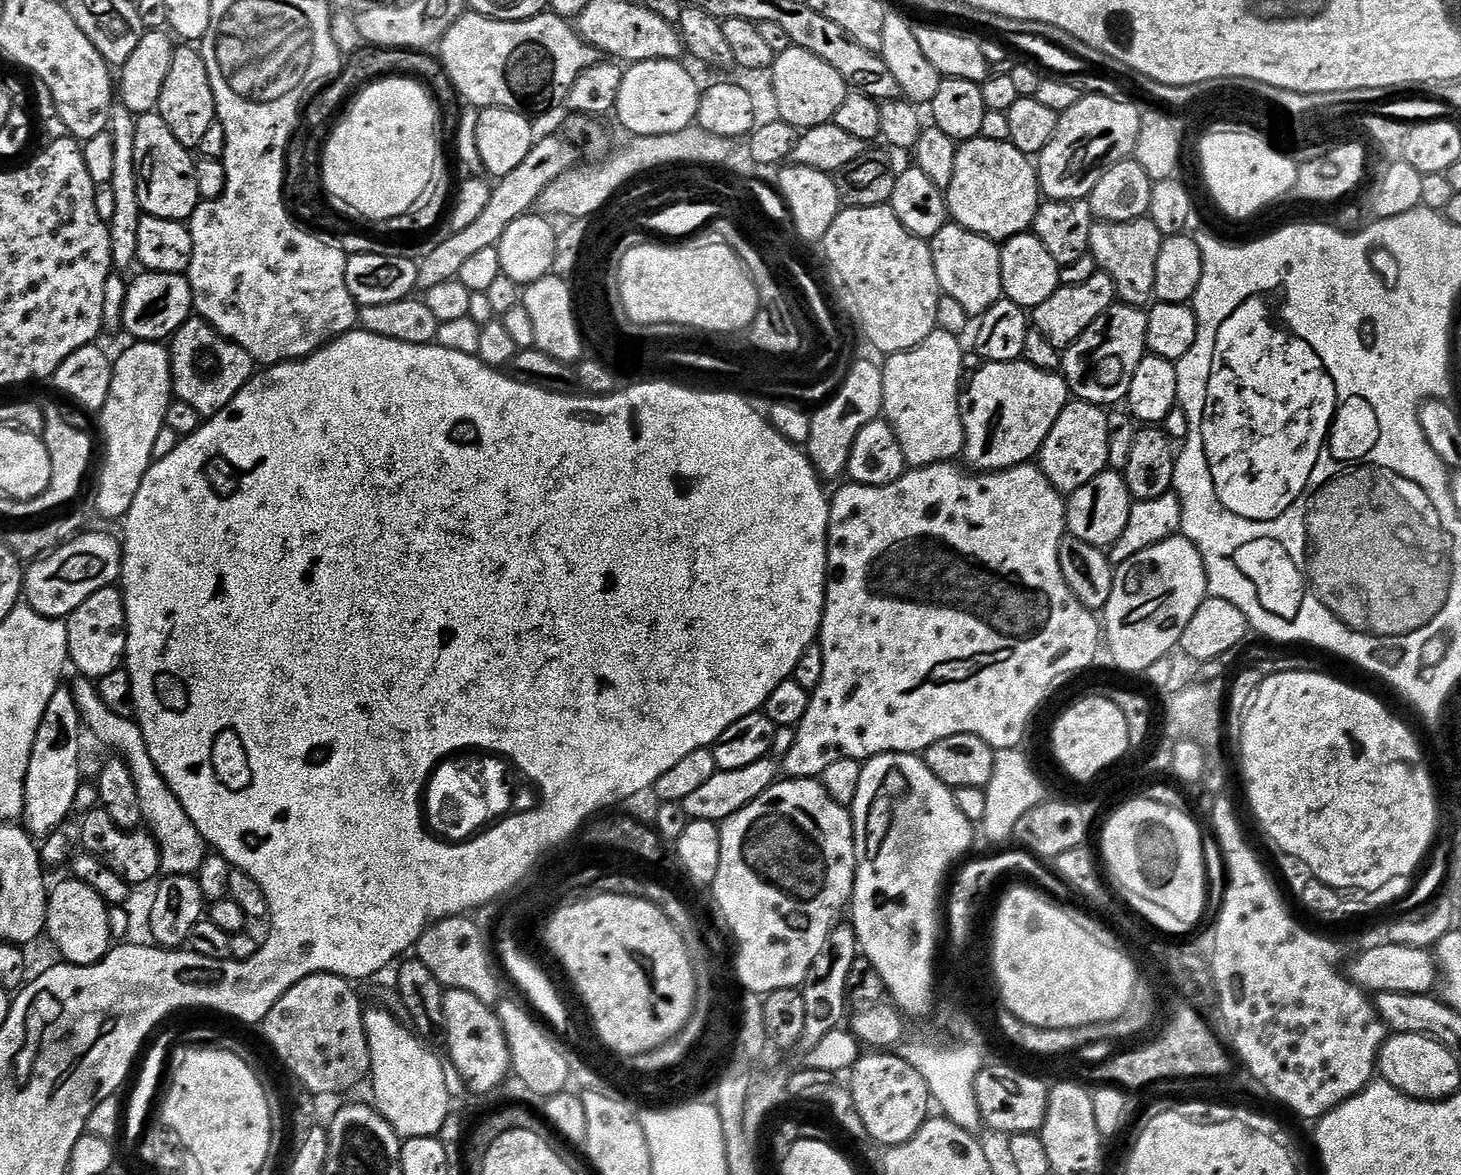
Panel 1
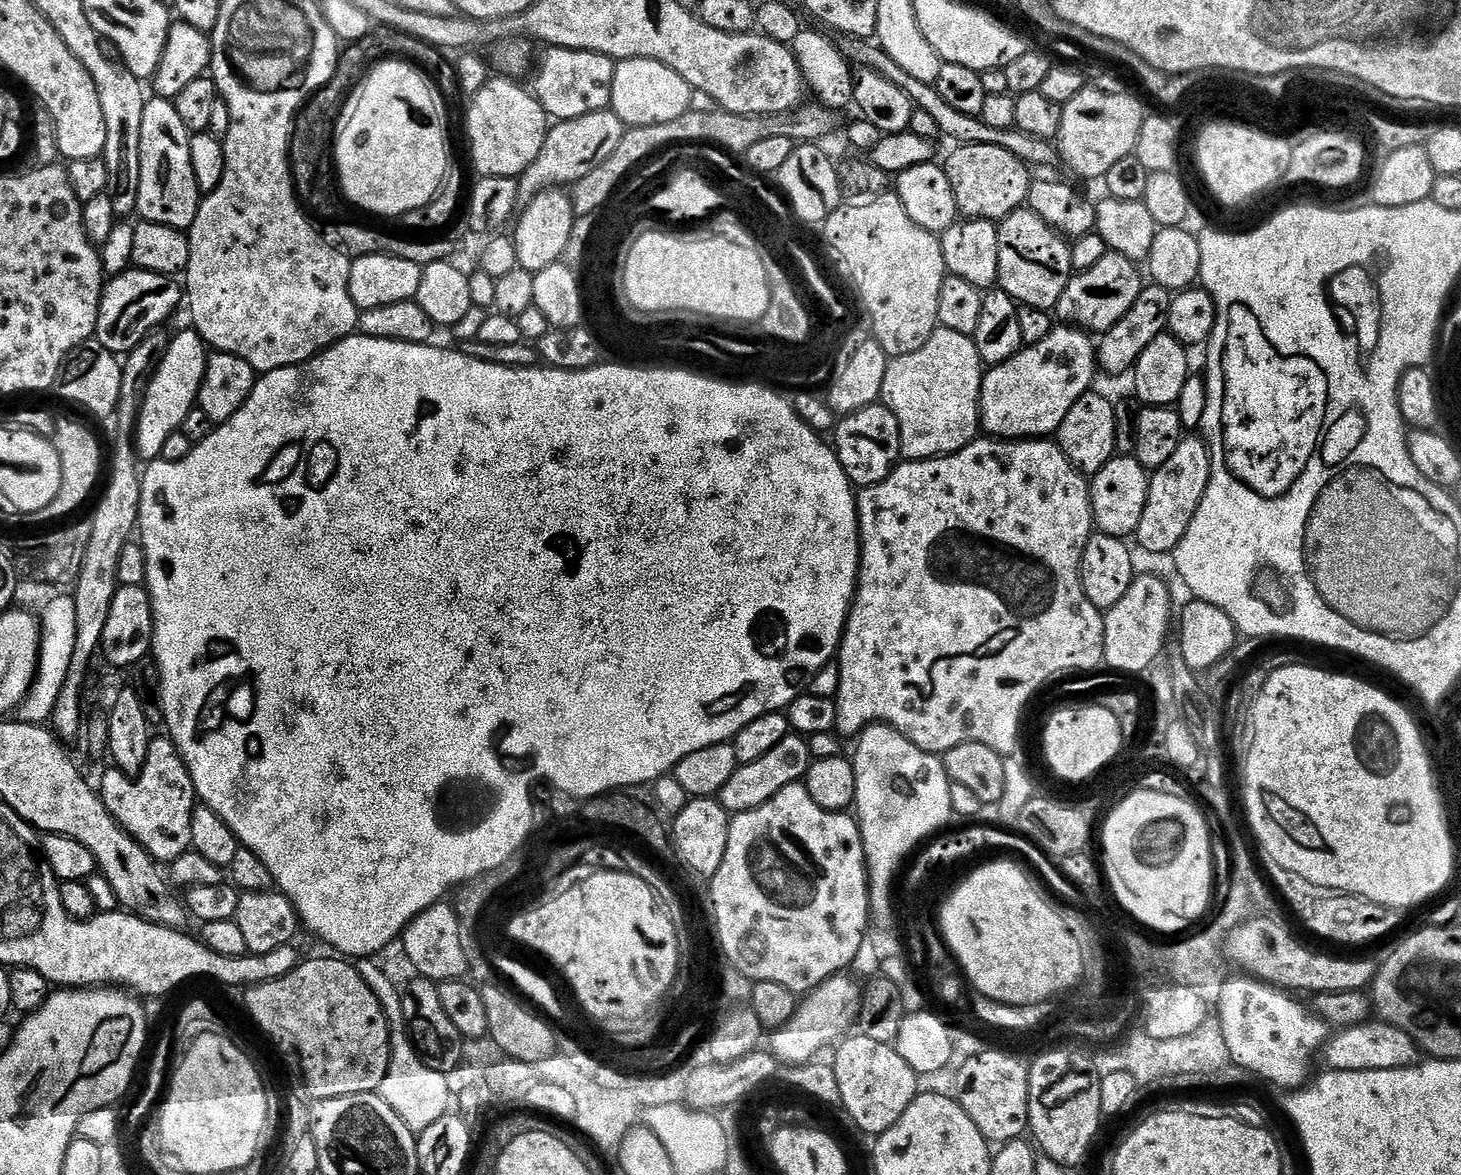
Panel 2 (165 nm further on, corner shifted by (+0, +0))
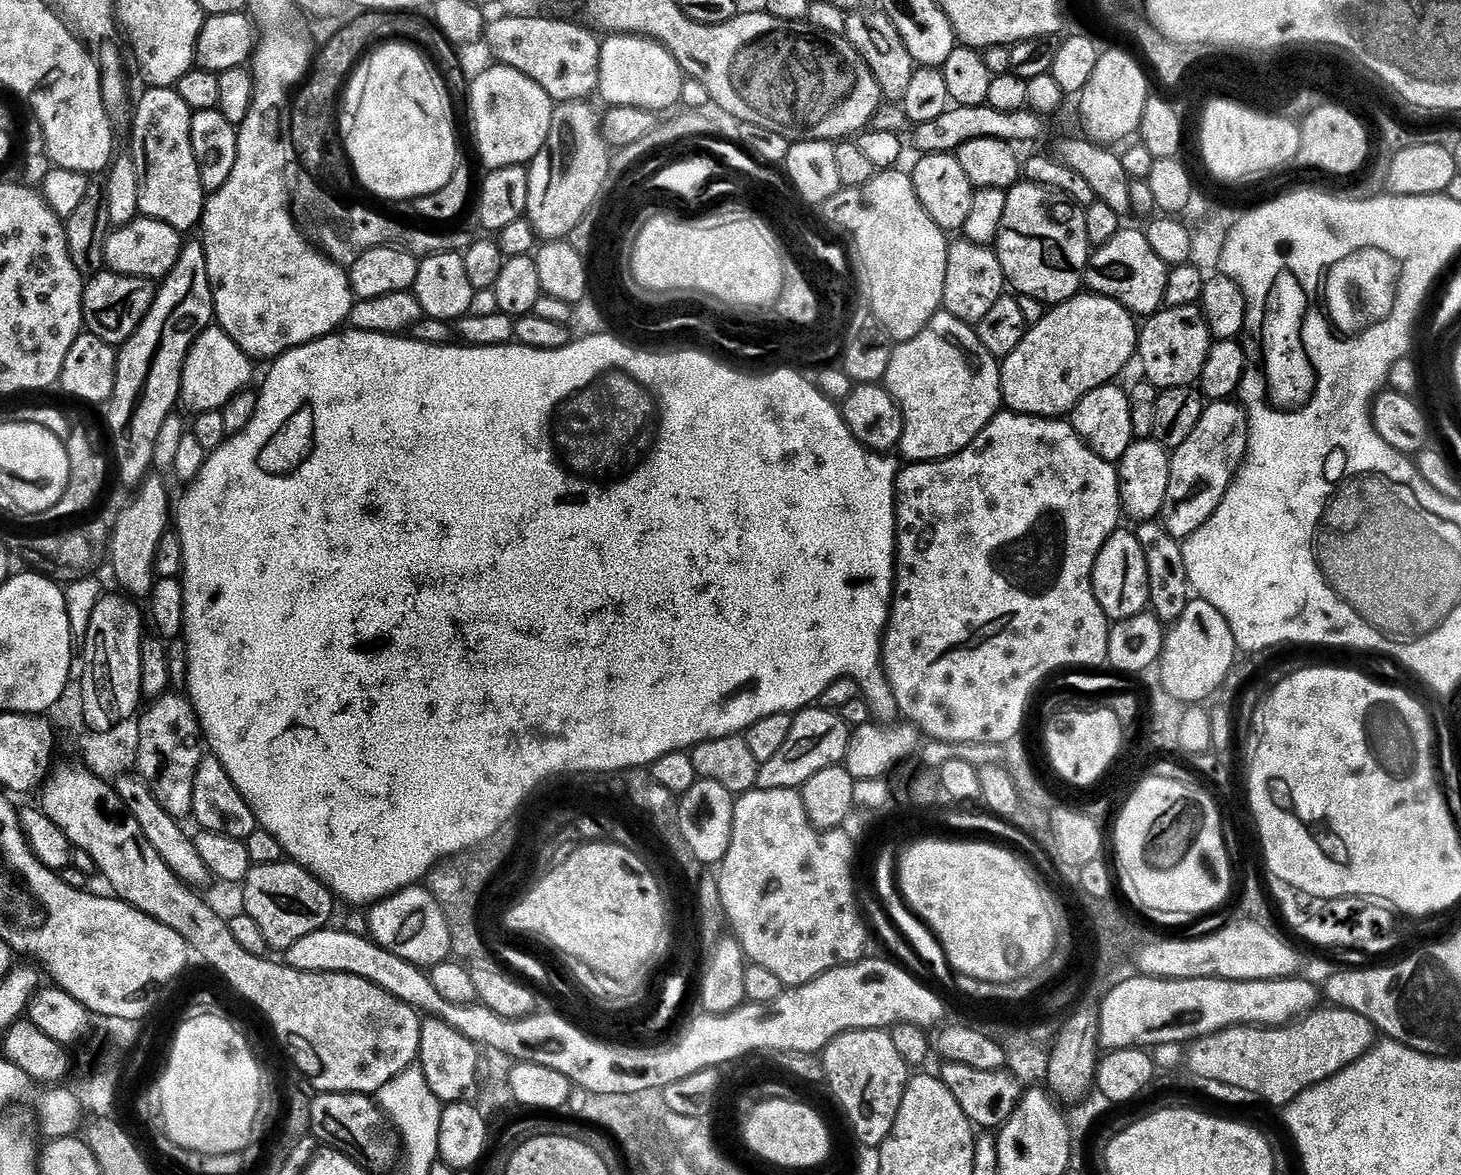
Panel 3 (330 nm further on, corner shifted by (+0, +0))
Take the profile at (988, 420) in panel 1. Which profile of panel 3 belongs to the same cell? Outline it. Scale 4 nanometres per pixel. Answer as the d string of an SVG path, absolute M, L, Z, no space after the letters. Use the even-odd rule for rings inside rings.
M1077 294L1070 300L1064 300L1061 304L1049 307L1048 312L1040 321L1033 323L1028 329L1028 333L1022 338L1022 342L1018 342L1018 346L1010 355L1003 357L1000 366L1000 389L1004 395L1003 407L1009 412L1021 412L1024 416L1043 416L1045 418L1064 418L1071 413L1078 401L1086 398L1086 394L1090 394L1090 390L1098 390L1098 386L1103 384L1111 384L1117 379L1116 375L1127 366L1133 363L1134 357L1138 352L1138 320L1132 313L1127 312L1123 306L1116 300L1111 300L1105 296L1097 296L1095 294Z

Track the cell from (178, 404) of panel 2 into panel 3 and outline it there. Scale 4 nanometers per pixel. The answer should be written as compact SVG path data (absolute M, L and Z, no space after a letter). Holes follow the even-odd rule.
M218 326L207 328L197 335L188 351L180 383L180 400L192 414L223 410L252 380L253 361Z

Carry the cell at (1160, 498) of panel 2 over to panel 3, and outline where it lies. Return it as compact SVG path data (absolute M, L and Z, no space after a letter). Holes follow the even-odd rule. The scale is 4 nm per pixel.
M1211 401L1205 407L1202 418L1198 418L1198 426L1190 430L1190 438L1186 438L1182 446L1175 448L1168 462L1170 482L1166 482L1166 502L1162 502L1158 520L1173 538L1181 542L1187 540L1210 519L1214 510L1218 510L1222 498L1228 493L1228 487L1232 485L1236 473L1240 471L1240 465L1244 462L1247 442L1248 420L1235 401Z

